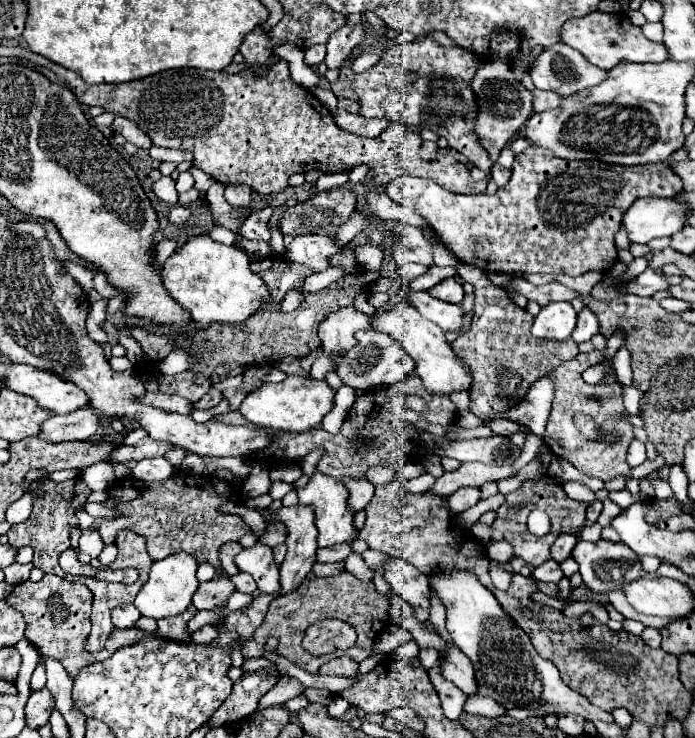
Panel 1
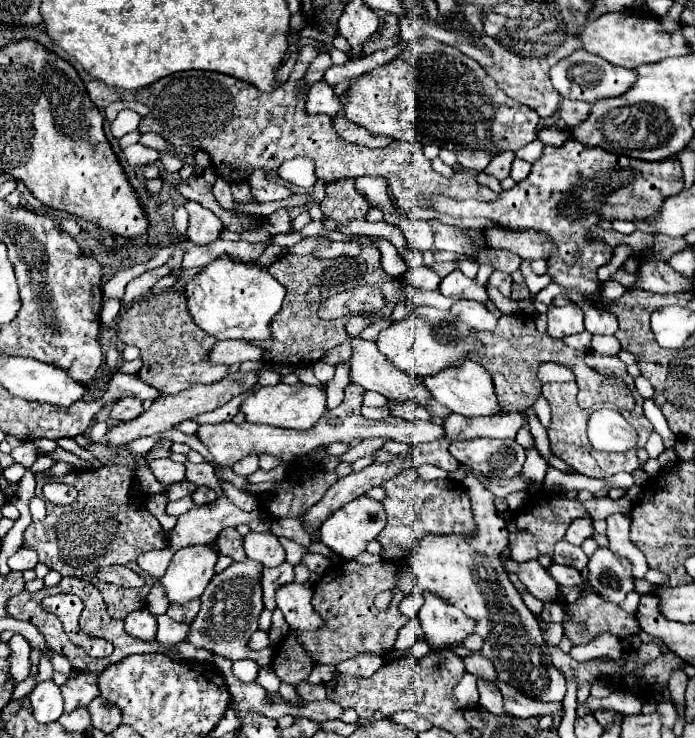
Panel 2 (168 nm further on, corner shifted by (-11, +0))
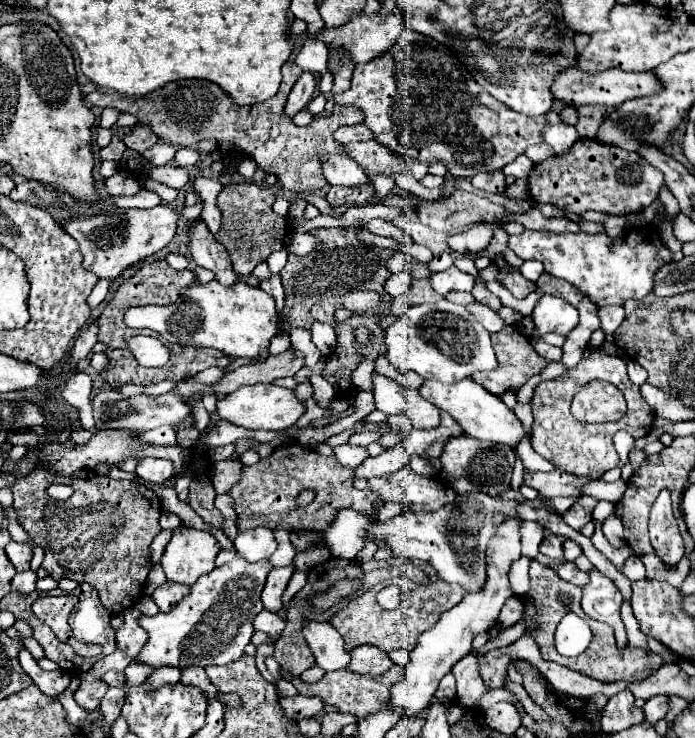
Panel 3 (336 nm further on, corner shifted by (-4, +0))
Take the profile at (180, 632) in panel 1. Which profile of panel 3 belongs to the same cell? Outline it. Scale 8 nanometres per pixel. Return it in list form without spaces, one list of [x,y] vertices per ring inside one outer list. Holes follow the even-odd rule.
[[[163,583],[161,587],[155,589],[155,593],[151,595],[155,605],[159,607],[159,611],[171,611],[177,603],[181,603],[181,599],[189,593],[189,587],[185,585],[177,585],[177,583]]]

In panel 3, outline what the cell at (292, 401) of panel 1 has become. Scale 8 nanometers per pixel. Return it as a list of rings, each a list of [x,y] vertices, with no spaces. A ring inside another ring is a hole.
[[[247,385],[241,387],[217,403],[219,415],[239,427],[245,429],[265,429],[265,431],[285,431],[297,423],[297,419],[307,411],[305,403],[301,403],[293,389],[283,389],[277,385]]]

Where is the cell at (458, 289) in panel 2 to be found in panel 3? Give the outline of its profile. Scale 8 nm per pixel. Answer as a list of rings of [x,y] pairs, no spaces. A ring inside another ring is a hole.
[[[451,267],[447,271],[433,273],[431,285],[439,295],[447,295],[449,291],[473,291],[475,277],[459,271],[457,267]]]

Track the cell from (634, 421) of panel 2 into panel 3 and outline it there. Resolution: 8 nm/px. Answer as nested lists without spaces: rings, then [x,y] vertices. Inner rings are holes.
[[[587,347],[583,359],[573,369],[569,369],[561,379],[539,383],[533,393],[531,405],[533,405],[533,417],[535,417],[533,433],[531,433],[533,449],[547,461],[555,463],[561,471],[569,471],[573,475],[585,475],[589,479],[599,479],[605,471],[619,465],[619,453],[615,451],[615,445],[613,445],[613,435],[617,431],[627,431],[635,439],[645,437],[651,431],[653,419],[655,419],[651,407],[641,397],[639,387],[629,381],[625,361],[617,355],[607,355],[605,351],[593,349],[593,347]],[[593,379],[609,381],[623,391],[627,399],[627,413],[619,421],[589,425],[589,423],[579,423],[577,419],[573,419],[569,411],[571,399],[583,383],[593,381]]]

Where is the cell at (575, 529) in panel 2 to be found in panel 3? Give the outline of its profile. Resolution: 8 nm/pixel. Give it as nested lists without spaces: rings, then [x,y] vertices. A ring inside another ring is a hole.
[[[579,497],[579,501],[563,513],[563,521],[569,527],[579,531],[585,523],[591,521],[591,513],[593,513],[595,505],[597,505],[597,499],[593,499],[593,497]]]

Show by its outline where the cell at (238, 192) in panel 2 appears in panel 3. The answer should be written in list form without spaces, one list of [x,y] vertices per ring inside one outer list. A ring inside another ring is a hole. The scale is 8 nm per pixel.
[[[255,183],[227,185],[217,197],[217,205],[223,211],[223,223],[215,239],[225,245],[225,249],[231,255],[233,269],[241,275],[249,275],[259,261],[267,259],[269,253],[285,247],[289,221],[273,213],[271,209],[273,201],[275,201],[273,191],[267,187],[259,187]]]

